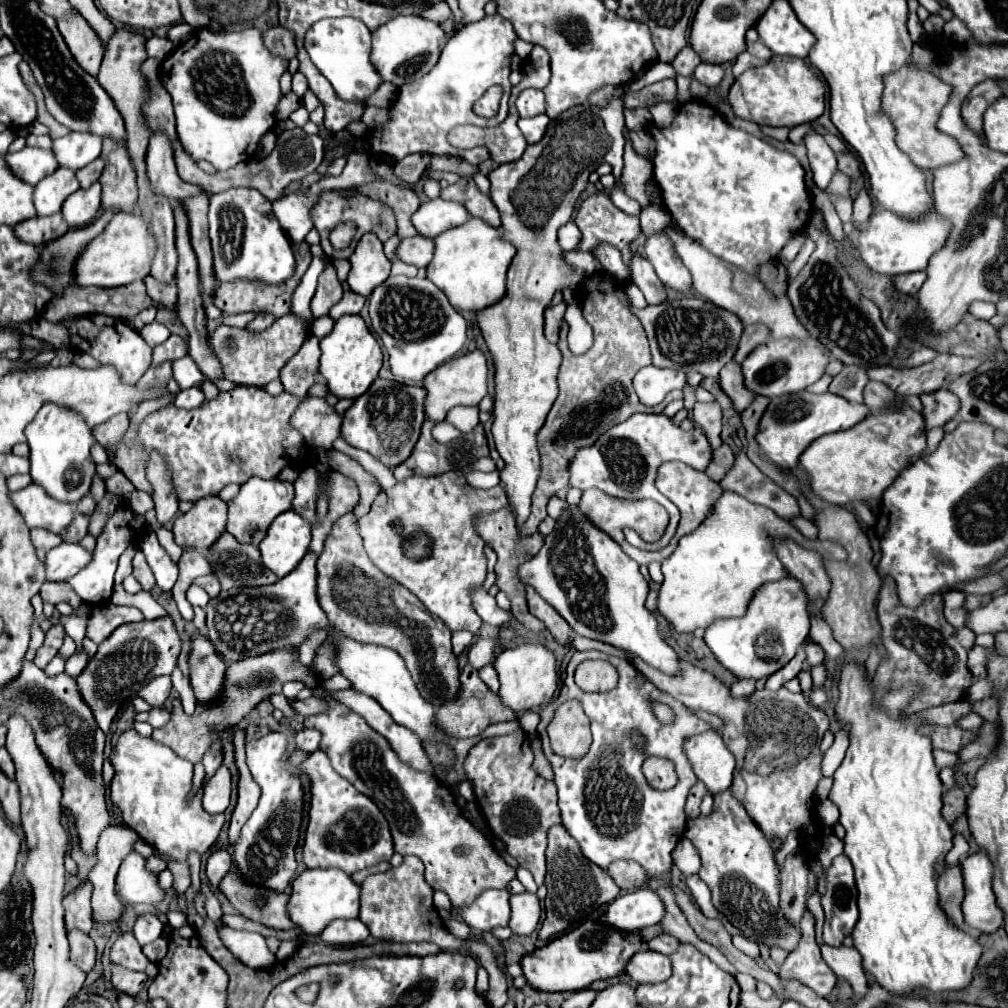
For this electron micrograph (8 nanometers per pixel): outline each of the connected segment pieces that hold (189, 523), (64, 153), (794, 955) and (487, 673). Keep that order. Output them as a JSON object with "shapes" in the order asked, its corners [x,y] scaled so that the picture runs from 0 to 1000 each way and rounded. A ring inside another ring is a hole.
{"shapes":[[[[202,493],[194,501],[173,515],[171,529],[175,541],[192,543],[198,549],[204,549],[224,527],[224,499],[216,493]]],[[[67,132],[65,136],[52,142],[54,154],[58,156],[58,162],[62,166],[69,168],[81,168],[89,160],[99,156],[101,148],[101,136],[93,132]]],[[[802,902],[798,904],[798,910],[794,914],[794,924],[794,936],[776,955],[774,969],[790,969],[806,983],[819,989],[829,977],[829,967],[815,951],[813,939],[808,934],[808,910]]],[[[482,660],[482,662],[478,662],[476,664],[476,674],[490,686],[490,688],[494,688],[494,684],[496,684],[496,678],[494,678],[494,670],[492,670],[492,664],[488,662],[488,660]]]]}

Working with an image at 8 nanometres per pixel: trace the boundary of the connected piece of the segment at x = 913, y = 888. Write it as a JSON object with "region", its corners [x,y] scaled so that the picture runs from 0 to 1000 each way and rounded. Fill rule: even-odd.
{"region":[[[847,656],[837,658],[835,662],[835,670],[833,670],[833,693],[829,699],[829,709],[833,713],[833,719],[843,719],[843,741],[839,745],[839,751],[835,755],[835,759],[829,763],[827,767],[827,781],[823,785],[823,793],[831,799],[833,803],[833,818],[839,822],[839,830],[837,830],[837,848],[845,854],[847,858],[847,866],[849,866],[849,880],[851,880],[851,916],[849,922],[845,924],[845,932],[847,932],[847,939],[851,941],[851,945],[855,947],[855,959],[857,963],[861,963],[869,975],[873,979],[877,979],[881,985],[893,987],[893,989],[901,989],[913,983],[925,983],[925,985],[935,985],[935,983],[954,983],[958,979],[964,977],[966,971],[966,963],[968,957],[974,949],[974,938],[970,936],[970,930],[958,926],[956,922],[944,918],[944,914],[938,910],[938,906],[935,904],[933,896],[931,896],[931,884],[929,884],[929,870],[937,858],[937,850],[938,846],[944,842],[944,820],[942,816],[935,811],[933,803],[935,803],[935,775],[931,771],[931,761],[927,759],[927,751],[925,751],[925,737],[921,731],[915,731],[909,727],[909,721],[897,719],[897,711],[891,711],[891,703],[895,703],[895,699],[899,699],[899,695],[903,695],[903,691],[907,691],[907,688],[911,686],[911,680],[899,680],[899,684],[895,684],[895,688],[883,688],[883,691],[875,691],[877,697],[877,705],[871,707],[865,701],[865,691],[867,691],[867,678],[859,676],[859,666],[849,662]]]}

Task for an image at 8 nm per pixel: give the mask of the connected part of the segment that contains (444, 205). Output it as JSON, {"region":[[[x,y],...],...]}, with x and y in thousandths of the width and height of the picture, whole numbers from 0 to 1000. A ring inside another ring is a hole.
{"region":[[[429,197],[429,199],[421,199],[415,205],[415,209],[409,213],[409,221],[417,233],[433,235],[442,227],[462,221],[464,215],[466,211],[458,201]]]}

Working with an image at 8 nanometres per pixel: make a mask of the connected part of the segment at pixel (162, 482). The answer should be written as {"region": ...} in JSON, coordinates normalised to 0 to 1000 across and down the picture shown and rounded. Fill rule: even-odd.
{"region":[[[149,453],[147,473],[149,473],[149,479],[153,481],[151,493],[153,493],[155,515],[159,521],[165,521],[177,509],[177,495],[169,485],[169,475],[165,473],[165,465],[161,465],[161,457],[157,457],[157,453]]]}

